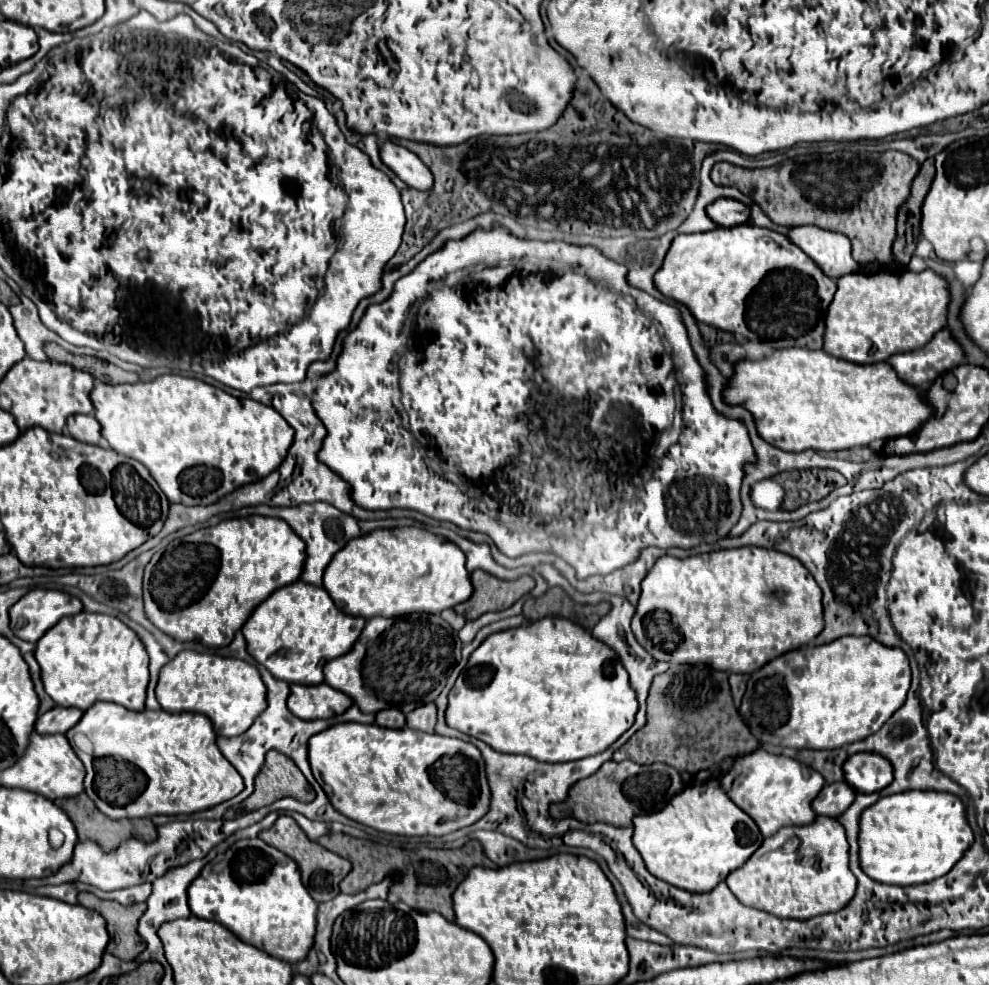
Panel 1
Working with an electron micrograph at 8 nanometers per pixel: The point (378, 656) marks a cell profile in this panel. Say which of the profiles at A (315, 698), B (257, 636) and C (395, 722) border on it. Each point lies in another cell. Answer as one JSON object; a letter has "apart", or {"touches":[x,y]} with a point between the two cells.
{"A":{"touches":[339,690]},"B":{"touches":[342,654]},"C":{"touches":[390,708]}}

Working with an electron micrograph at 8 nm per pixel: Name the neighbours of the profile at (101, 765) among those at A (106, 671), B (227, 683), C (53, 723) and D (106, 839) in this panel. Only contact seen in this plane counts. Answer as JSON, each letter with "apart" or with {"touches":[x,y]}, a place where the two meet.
{"A":{"touches":[114,703]},"B":{"touches":[194,713]},"C":{"touches":[75,723]},"D":{"touches":[100,810]}}

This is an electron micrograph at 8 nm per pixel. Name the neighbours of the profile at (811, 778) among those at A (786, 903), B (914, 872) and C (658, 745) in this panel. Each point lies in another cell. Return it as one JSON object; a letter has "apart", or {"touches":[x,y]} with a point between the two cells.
{"A":{"touches":[791,825]},"B":"apart","C":{"touches":[748,752]}}

